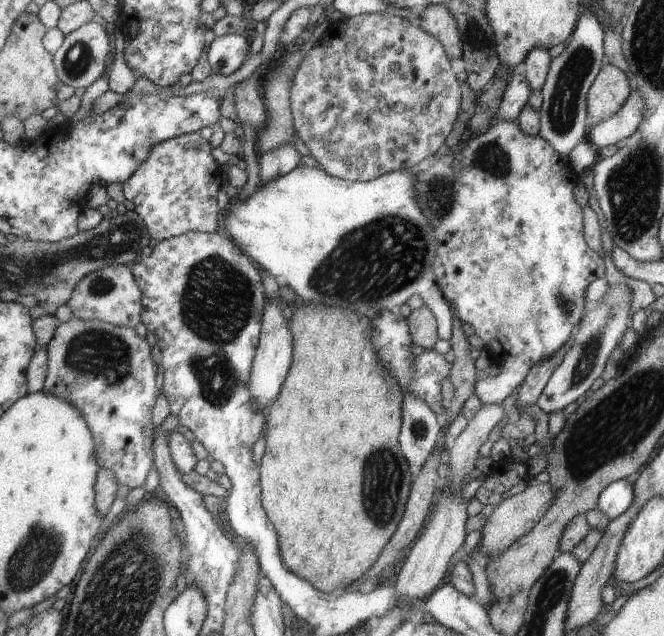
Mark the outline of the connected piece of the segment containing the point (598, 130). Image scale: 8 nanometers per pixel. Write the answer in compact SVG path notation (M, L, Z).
M631 90L627 102L609 119L589 126L585 140L589 140L596 149L614 145L619 140L634 134L644 115L644 98L637 90Z

